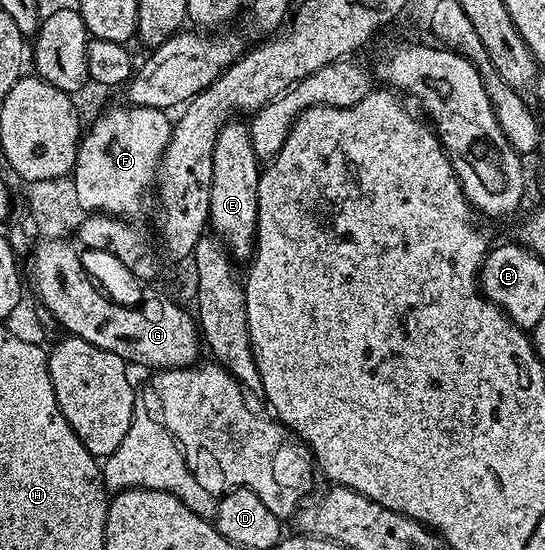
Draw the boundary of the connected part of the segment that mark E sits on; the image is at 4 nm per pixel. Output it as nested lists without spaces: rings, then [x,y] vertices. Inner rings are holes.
[[[244,121],[227,123],[214,141],[214,177],[210,181],[210,213],[208,222],[217,239],[224,244],[233,260],[251,260],[256,250],[258,221],[258,181],[261,160],[254,153],[249,124]]]

